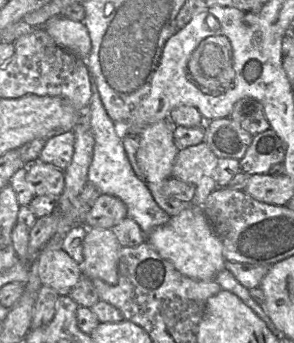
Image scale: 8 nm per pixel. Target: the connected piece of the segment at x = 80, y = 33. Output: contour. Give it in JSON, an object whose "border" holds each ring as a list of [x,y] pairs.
{"border":[[[64,16],[49,20],[45,31],[61,47],[85,59],[92,48],[87,27],[82,21],[74,21]]]}

